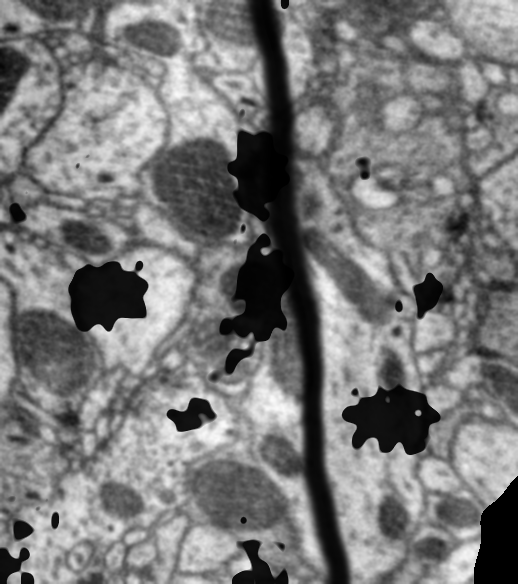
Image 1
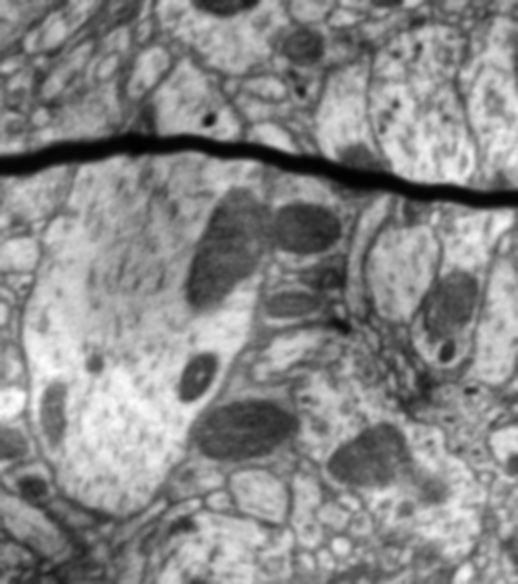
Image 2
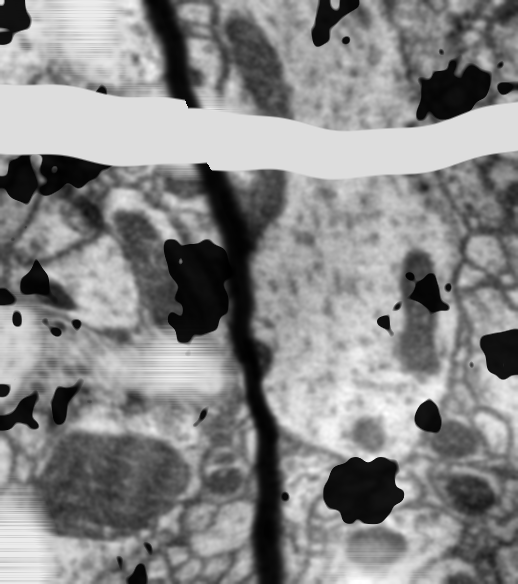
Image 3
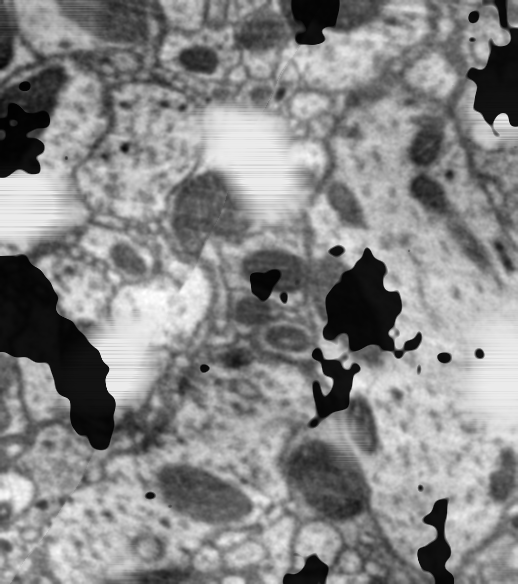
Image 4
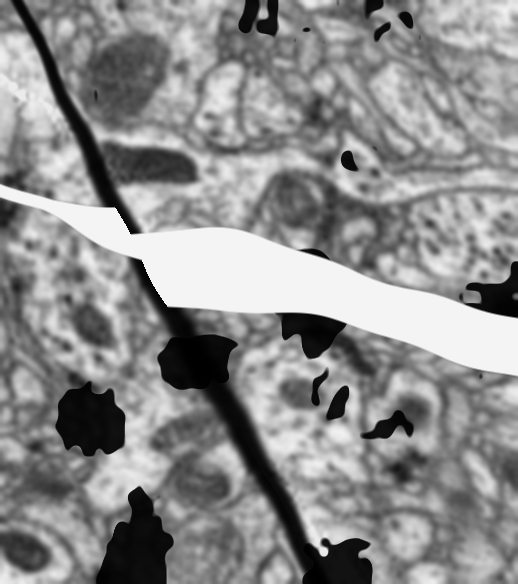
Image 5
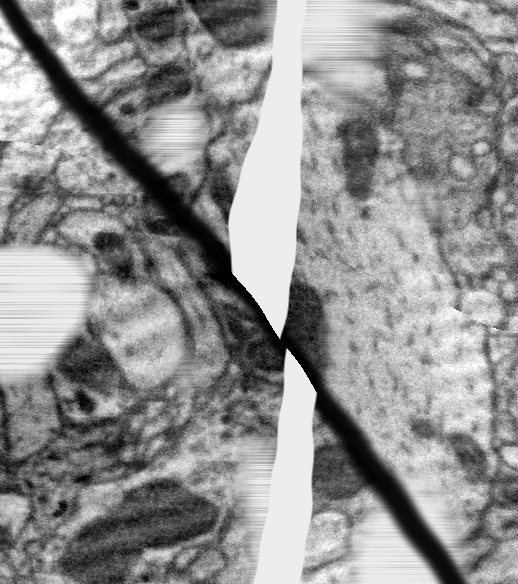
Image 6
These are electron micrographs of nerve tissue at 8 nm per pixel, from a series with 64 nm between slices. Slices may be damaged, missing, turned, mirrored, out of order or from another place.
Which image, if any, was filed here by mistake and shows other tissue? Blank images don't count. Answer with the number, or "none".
5

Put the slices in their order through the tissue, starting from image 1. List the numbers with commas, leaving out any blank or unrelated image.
1, 4, 2, 6, 3

